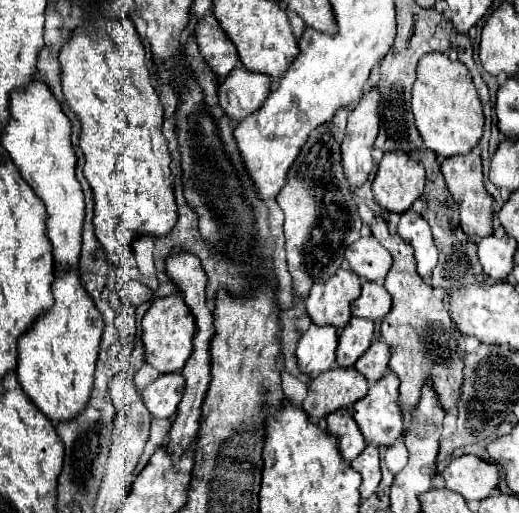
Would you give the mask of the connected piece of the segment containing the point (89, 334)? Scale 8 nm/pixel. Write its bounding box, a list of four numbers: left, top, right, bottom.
[17,266,103,422]

